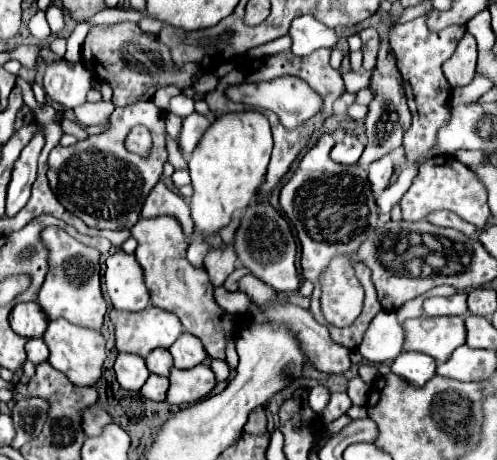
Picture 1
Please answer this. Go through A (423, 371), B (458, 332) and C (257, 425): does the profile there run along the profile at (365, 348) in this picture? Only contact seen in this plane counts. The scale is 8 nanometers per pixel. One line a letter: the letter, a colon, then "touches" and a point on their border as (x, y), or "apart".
A: touches (397, 356)
B: touches (404, 335)
C: apart

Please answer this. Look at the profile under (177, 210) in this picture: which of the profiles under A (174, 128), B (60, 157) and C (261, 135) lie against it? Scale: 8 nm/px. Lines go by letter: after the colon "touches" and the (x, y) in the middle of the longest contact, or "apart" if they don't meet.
A: apart
B: touches (148, 194)
C: touches (190, 217)

